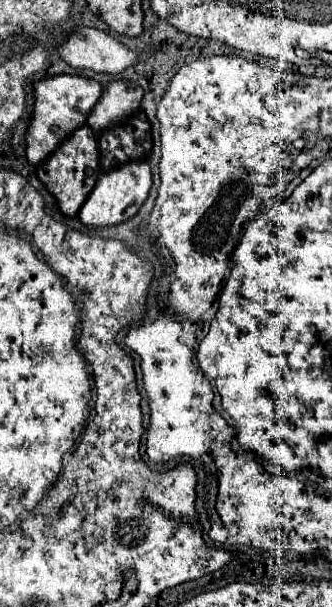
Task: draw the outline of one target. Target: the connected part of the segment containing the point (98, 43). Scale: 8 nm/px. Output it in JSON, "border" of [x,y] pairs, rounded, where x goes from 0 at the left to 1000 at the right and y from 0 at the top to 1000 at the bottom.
{"border":[[[238,44],[208,68],[178,77],[178,91],[214,110],[328,124],[370,120],[419,97],[419,91],[377,77],[358,64],[268,44]]]}

